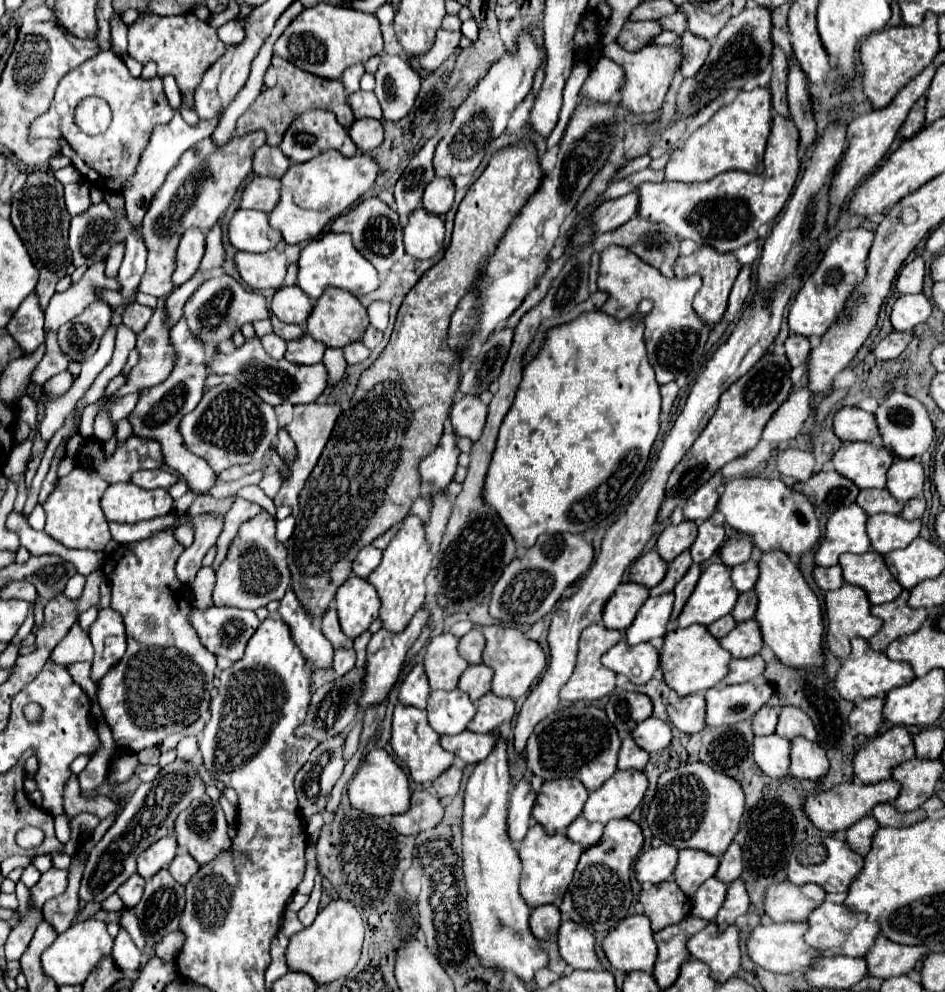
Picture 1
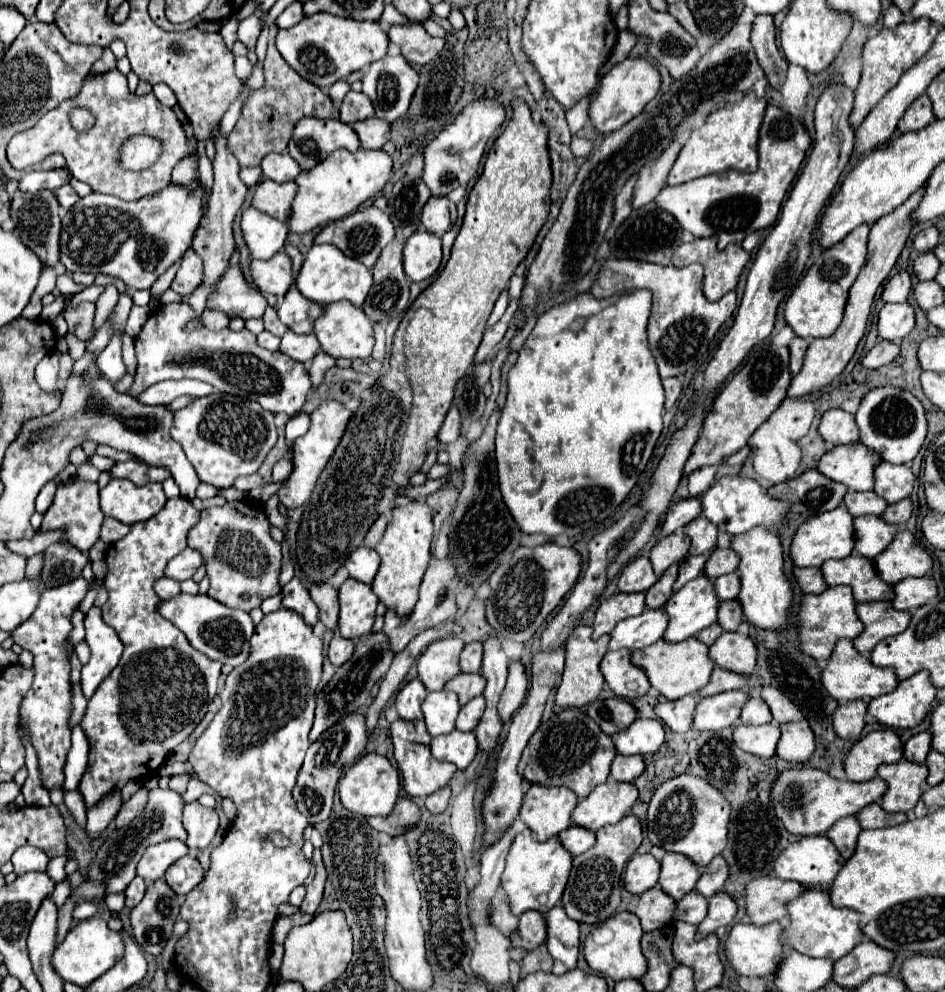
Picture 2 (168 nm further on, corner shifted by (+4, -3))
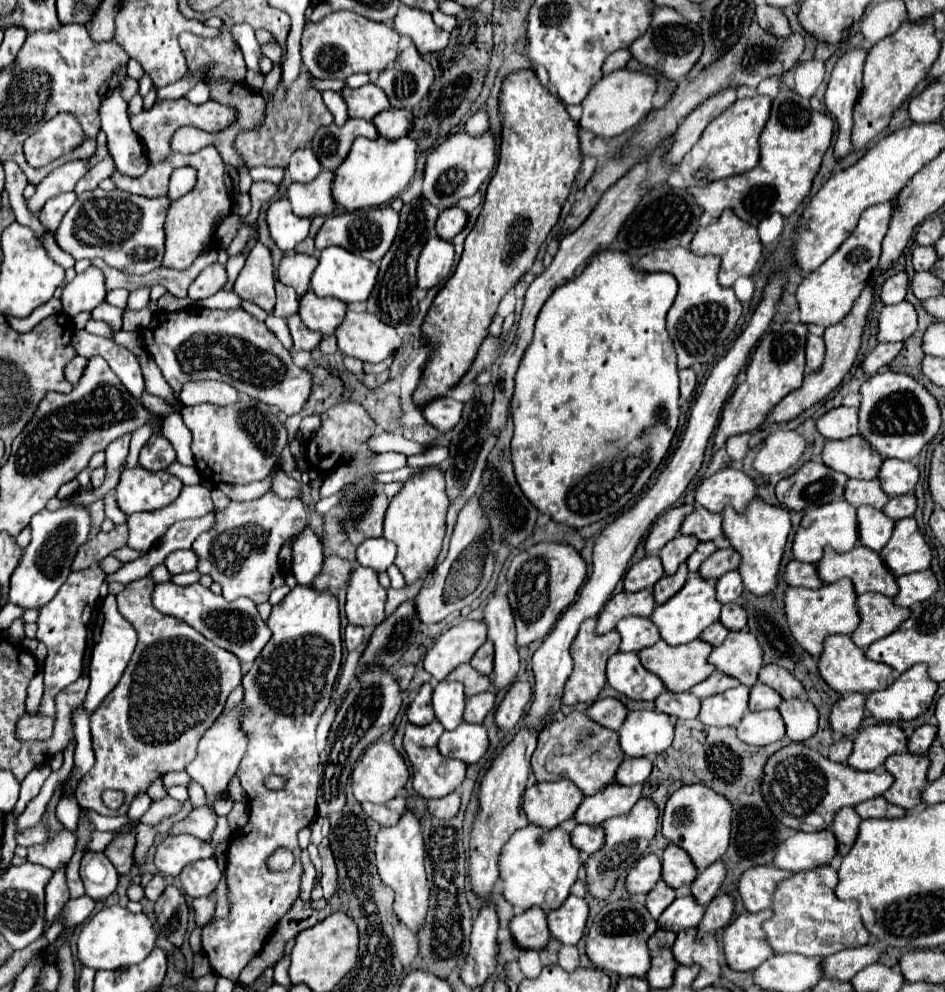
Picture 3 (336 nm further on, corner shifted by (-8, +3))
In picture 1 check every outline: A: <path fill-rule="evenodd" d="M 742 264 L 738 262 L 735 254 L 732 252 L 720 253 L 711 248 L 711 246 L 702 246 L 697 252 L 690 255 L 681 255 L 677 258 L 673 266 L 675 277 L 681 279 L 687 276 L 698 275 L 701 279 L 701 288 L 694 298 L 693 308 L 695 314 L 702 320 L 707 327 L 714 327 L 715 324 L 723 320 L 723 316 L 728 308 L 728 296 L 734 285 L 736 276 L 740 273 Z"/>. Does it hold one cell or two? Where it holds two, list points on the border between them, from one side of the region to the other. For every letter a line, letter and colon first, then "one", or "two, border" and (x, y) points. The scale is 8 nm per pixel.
A: one

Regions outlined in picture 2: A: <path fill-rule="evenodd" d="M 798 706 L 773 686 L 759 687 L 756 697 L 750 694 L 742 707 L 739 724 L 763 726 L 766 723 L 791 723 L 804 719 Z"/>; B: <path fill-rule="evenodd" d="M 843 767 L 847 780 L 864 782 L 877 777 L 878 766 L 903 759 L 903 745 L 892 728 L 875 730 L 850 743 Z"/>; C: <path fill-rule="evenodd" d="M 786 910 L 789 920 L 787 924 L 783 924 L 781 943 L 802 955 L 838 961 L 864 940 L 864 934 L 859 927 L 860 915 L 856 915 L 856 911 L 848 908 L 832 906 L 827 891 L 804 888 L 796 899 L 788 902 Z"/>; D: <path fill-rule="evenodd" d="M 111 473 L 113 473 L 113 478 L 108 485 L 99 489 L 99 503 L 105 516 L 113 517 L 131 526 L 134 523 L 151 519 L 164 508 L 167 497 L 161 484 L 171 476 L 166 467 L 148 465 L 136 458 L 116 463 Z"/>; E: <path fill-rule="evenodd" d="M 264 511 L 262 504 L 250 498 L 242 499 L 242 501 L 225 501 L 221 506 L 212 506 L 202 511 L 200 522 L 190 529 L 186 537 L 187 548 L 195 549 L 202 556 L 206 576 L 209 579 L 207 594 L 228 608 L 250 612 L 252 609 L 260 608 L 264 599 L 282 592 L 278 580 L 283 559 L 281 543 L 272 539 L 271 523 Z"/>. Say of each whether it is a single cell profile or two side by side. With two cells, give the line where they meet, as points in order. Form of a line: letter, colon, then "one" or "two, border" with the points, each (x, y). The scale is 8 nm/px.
A: two, border (759, 692), (759, 695), (769, 708), (773, 721)
B: one
C: one
D: two, border (113, 478), (126, 478), (137, 485), (152, 481), (157, 481), (160, 484)
E: one

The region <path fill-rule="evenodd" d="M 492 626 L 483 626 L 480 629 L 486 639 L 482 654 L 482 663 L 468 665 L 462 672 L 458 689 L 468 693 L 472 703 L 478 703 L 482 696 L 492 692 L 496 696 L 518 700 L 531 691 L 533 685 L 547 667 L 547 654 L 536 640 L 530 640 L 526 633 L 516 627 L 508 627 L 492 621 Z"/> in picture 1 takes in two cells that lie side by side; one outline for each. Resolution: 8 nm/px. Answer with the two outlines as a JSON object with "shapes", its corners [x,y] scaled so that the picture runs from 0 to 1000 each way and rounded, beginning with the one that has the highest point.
{"shapes":[[[[521,626],[521,631],[511,631],[508,634],[514,644],[510,659],[510,668],[521,673],[523,679],[520,688],[520,698],[525,702],[548,706],[562,697],[564,691],[579,672],[579,659],[567,645],[561,645],[557,638],[546,632],[538,632]]],[[[514,669],[495,670],[487,681],[485,695],[495,699],[499,709],[506,709],[510,702],[520,698],[522,679],[521,673]]]]}

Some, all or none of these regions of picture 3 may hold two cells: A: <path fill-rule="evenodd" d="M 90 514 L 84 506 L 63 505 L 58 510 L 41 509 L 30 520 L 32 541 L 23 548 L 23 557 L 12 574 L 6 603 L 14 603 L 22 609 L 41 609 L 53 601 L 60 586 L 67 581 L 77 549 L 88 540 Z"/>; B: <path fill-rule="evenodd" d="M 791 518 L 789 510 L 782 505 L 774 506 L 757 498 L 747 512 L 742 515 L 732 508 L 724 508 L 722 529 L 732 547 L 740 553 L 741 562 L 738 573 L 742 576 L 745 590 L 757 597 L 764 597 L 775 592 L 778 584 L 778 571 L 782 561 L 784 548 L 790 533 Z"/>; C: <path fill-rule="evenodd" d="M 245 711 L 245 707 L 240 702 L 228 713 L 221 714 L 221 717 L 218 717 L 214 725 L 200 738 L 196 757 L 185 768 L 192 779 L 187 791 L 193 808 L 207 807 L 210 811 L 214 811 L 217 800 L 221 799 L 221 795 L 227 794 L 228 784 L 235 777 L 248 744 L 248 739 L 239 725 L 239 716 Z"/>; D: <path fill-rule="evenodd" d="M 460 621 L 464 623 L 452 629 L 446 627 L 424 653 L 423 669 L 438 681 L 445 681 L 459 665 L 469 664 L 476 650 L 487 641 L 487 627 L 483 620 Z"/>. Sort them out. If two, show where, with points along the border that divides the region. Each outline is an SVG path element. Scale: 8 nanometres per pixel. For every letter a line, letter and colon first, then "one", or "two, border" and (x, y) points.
A: one
B: one
C: two, border (192, 780), (203, 789), (205, 806)
D: one

